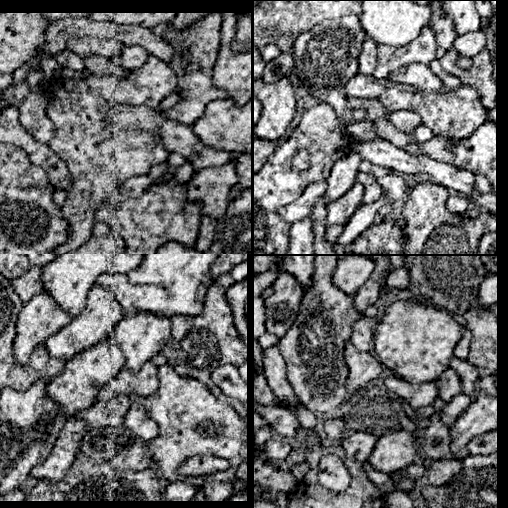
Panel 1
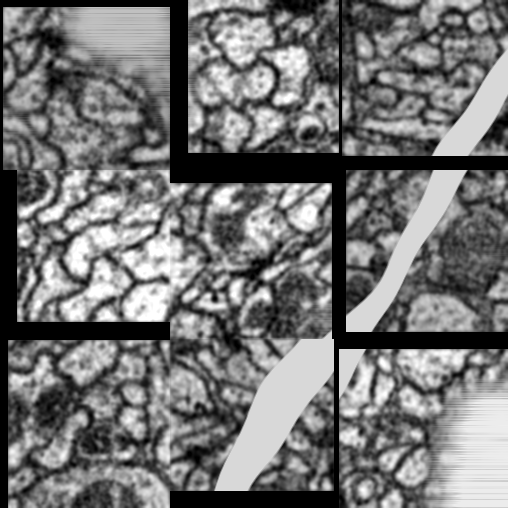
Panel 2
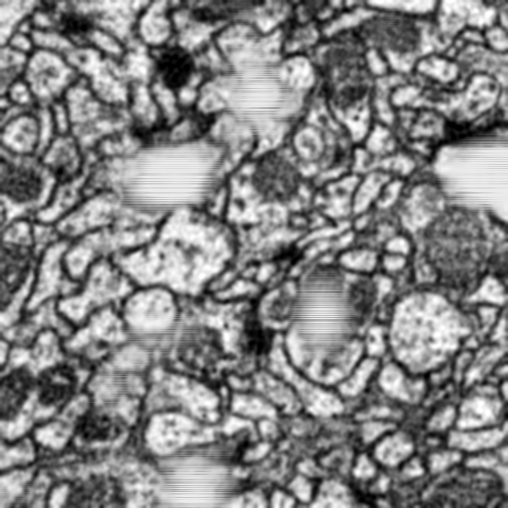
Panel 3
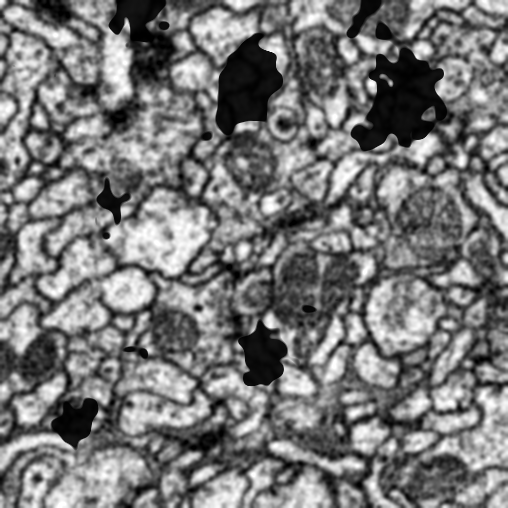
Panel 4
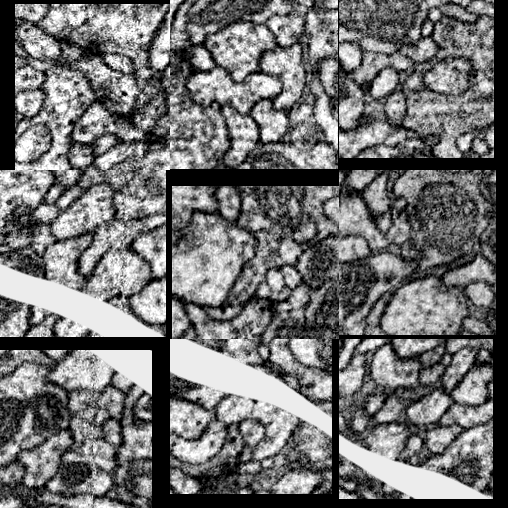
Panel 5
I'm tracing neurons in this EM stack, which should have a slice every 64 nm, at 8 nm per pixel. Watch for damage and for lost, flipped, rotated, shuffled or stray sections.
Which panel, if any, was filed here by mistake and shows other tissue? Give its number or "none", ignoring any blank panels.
none

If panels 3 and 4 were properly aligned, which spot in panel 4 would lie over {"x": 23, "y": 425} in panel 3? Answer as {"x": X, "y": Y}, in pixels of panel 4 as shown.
{"x": 0, "y": 408}

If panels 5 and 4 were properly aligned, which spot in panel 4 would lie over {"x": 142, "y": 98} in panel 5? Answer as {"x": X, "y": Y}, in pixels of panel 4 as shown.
{"x": 105, "y": 71}

